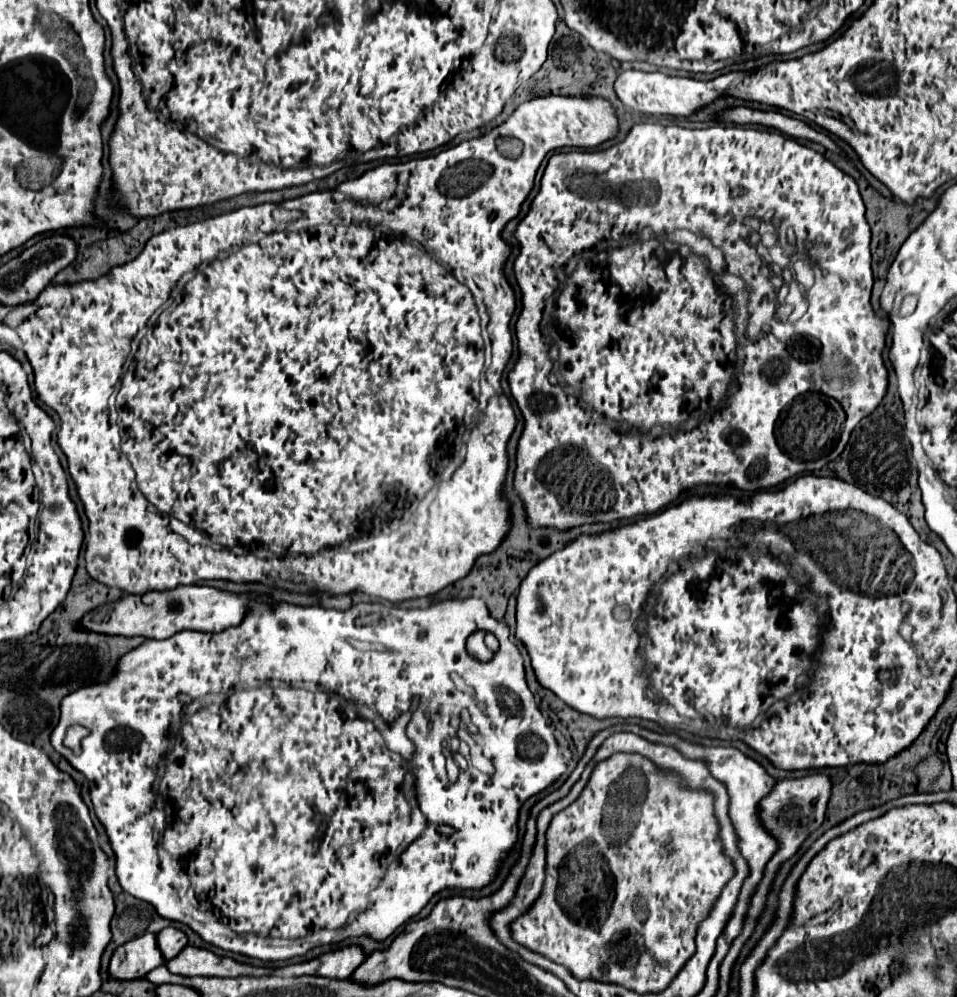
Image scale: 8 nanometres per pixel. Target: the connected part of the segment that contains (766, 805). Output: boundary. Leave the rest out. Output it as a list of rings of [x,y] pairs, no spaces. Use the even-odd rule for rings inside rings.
[[[817,772],[817,774],[809,774],[809,776],[803,776],[803,778],[787,778],[787,780],[781,780],[773,792],[761,800],[761,820],[765,824],[765,828],[777,836],[779,840],[779,850],[777,854],[771,858],[767,870],[765,870],[765,878],[769,884],[765,890],[771,890],[773,882],[775,882],[775,876],[779,872],[779,866],[789,860],[799,848],[801,844],[805,842],[805,838],[817,830],[823,820],[825,820],[825,810],[827,810],[827,804],[829,804],[829,798],[831,798],[831,790],[833,790],[833,780],[829,780],[829,774],[825,772]]]

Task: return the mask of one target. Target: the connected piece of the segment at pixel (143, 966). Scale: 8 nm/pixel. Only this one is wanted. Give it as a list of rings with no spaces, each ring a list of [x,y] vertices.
[[[145,934],[139,936],[113,952],[109,972],[117,980],[133,980],[145,976],[149,970],[157,966],[165,966],[165,956],[157,948],[157,936]]]

